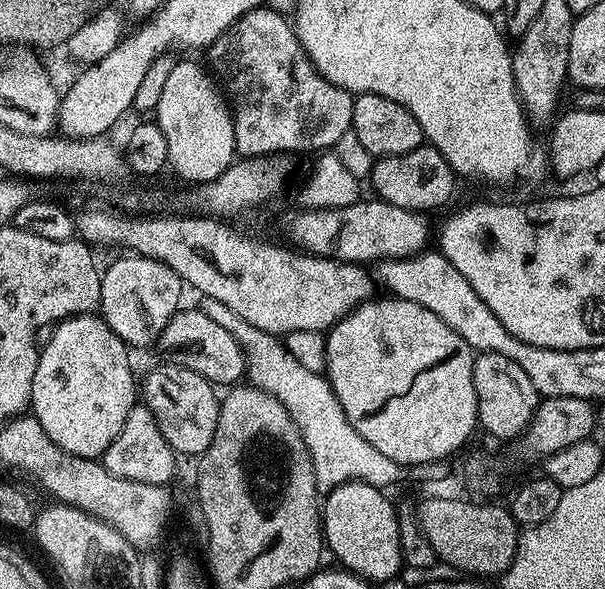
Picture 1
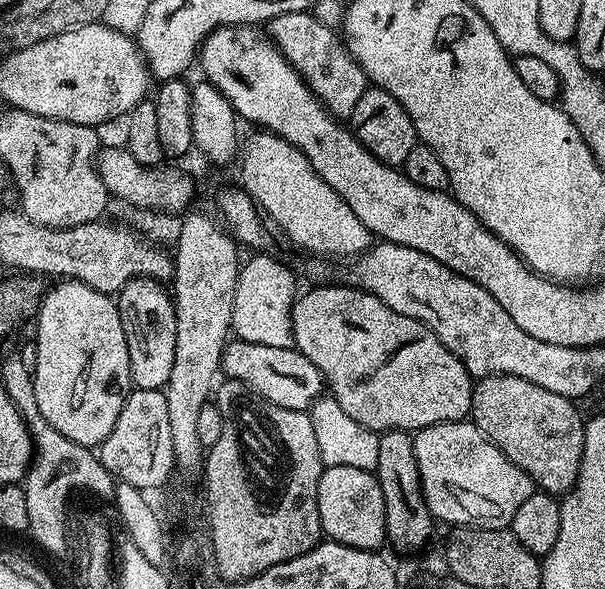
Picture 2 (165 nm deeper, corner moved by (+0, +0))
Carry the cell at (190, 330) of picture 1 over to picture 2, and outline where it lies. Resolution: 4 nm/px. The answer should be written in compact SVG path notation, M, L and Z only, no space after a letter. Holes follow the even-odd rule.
M232 338L224 346L220 366L227 379L242 382L251 392L258 393L274 406L282 406L286 410L308 412L313 402L320 399L326 388L324 375L320 373L318 366L314 366L314 362L310 362L310 358L306 358L301 352L297 352L295 347L262 346L258 342L246 342Z

